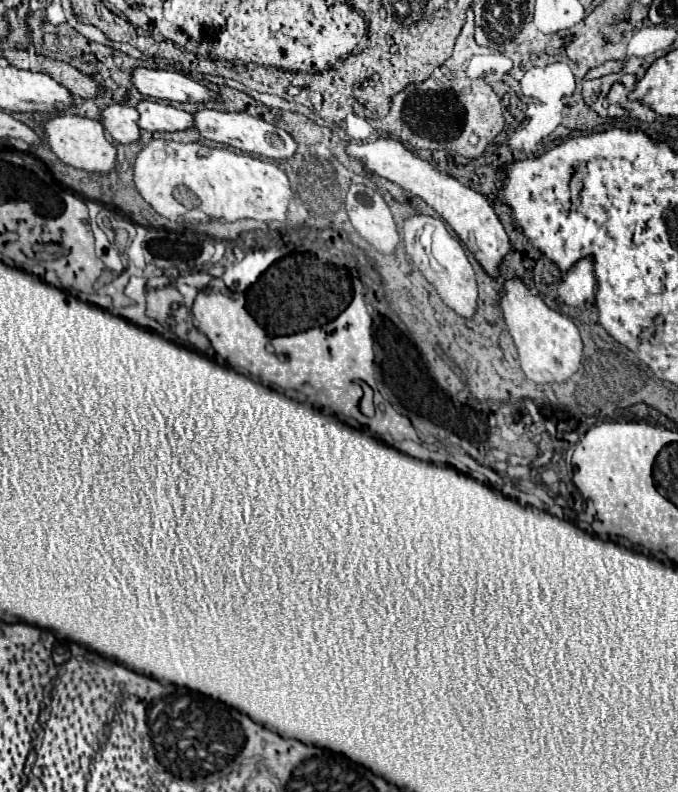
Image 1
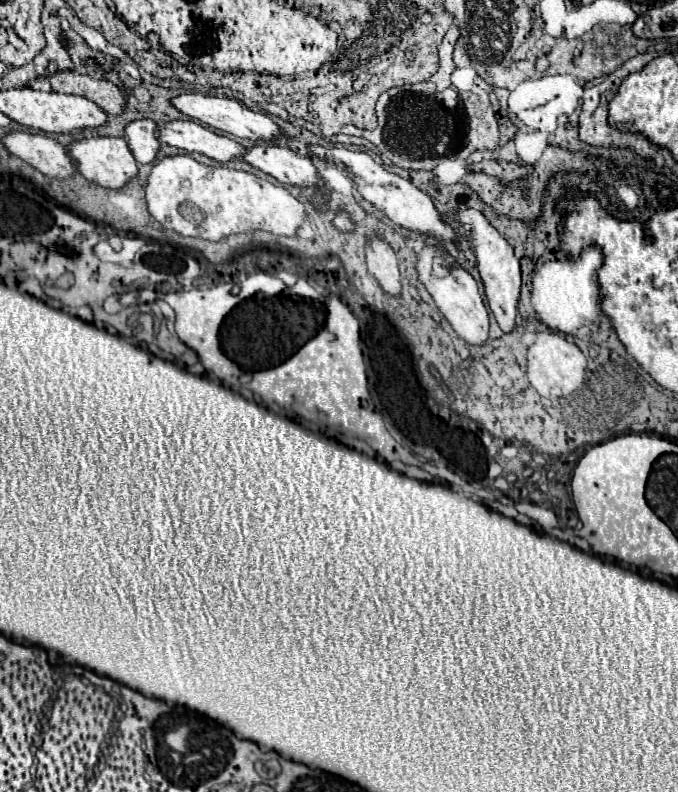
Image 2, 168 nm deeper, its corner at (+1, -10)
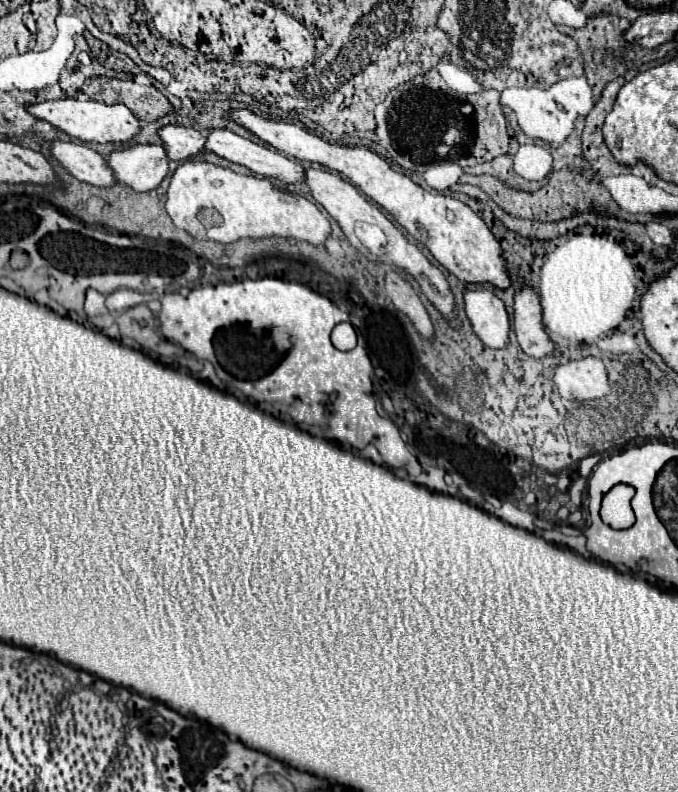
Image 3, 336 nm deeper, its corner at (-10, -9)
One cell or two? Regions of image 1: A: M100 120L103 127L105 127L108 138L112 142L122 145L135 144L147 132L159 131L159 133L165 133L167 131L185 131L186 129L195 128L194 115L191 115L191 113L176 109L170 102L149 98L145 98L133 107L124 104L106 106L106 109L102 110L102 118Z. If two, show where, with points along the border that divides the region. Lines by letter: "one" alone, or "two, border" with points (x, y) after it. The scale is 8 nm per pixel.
A: two, border (136, 106), (137, 123), (143, 133)

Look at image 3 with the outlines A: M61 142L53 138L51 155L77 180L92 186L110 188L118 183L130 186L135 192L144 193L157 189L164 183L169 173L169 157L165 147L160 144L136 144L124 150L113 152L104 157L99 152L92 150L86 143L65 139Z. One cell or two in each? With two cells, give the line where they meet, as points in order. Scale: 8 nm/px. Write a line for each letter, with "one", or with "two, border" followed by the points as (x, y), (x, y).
A: two, border (106, 157), (106, 163), (113, 170), (118, 182)

